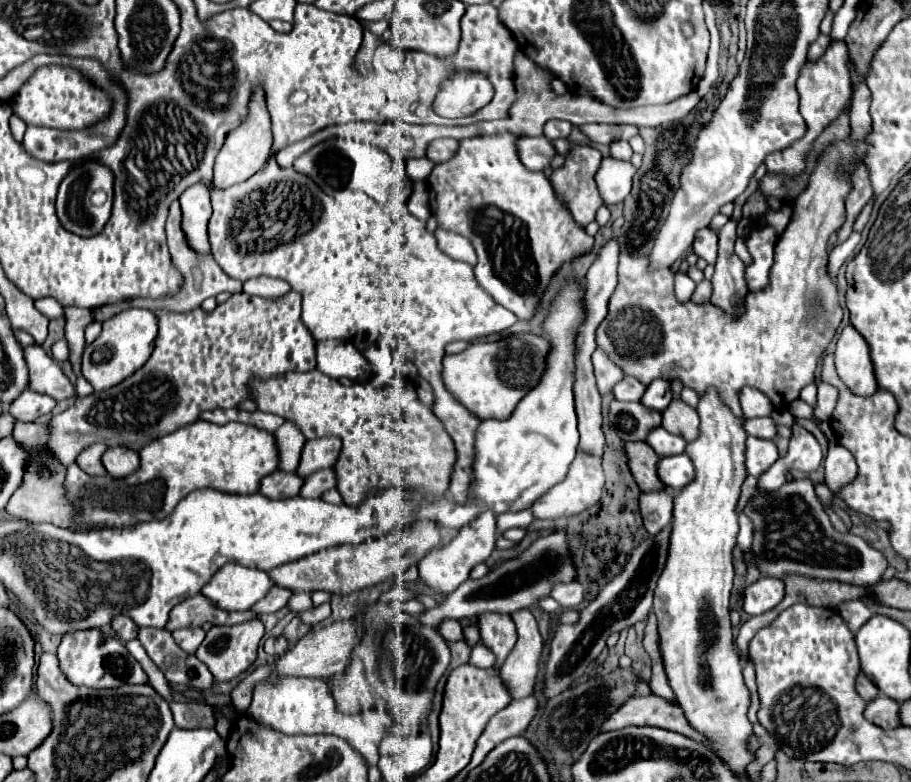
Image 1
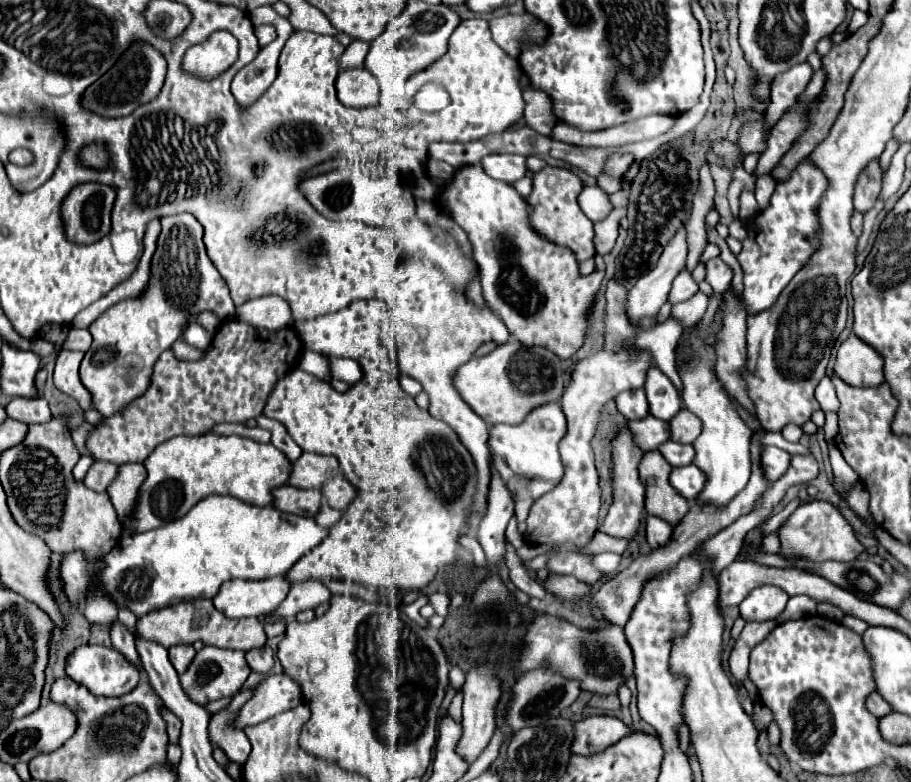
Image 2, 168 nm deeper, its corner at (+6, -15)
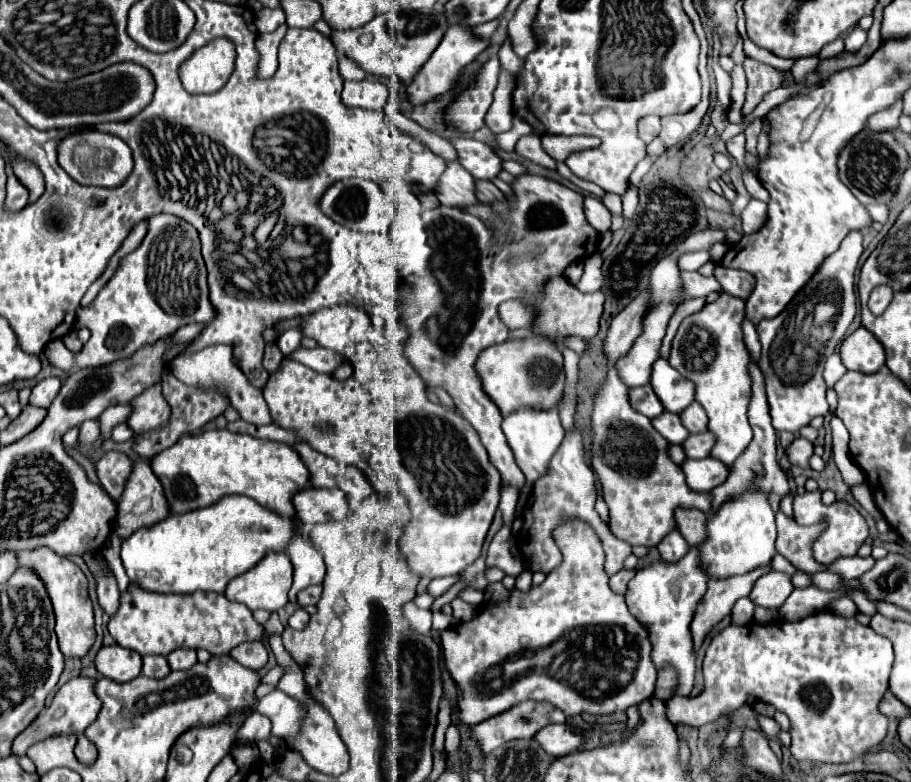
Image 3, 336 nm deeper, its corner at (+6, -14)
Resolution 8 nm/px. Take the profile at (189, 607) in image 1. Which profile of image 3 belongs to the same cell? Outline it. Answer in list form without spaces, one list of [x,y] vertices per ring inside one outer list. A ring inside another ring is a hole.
[[[130,586],[122,596],[120,596],[120,610],[116,616],[110,618],[108,630],[110,636],[124,648],[136,650],[140,656],[144,654],[162,654],[168,656],[176,648],[206,648],[210,654],[224,656],[232,648],[236,648],[242,642],[258,642],[264,636],[264,628],[254,620],[252,612],[236,602],[236,612],[230,610],[234,608],[232,602],[226,600],[224,594],[212,594],[212,592],[192,592],[192,594],[154,594],[154,592],[144,592],[138,586]]]

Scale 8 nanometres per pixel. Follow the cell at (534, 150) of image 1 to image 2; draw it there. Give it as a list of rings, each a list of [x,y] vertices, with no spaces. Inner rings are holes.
[[[486,155],[480,165],[492,179],[500,179],[506,183],[514,183],[526,175],[526,157],[520,155]]]

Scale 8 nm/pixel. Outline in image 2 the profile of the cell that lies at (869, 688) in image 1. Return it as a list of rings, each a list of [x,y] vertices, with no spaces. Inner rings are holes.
[[[876,691],[866,699],[866,707],[868,707],[868,711],[870,711],[872,715],[876,715],[876,717],[884,717],[884,715],[892,713],[892,707],[890,707],[890,705],[882,699],[882,695],[876,693]]]

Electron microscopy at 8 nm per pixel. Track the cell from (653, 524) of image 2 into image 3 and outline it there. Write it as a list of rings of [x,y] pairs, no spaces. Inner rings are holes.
[[[672,530],[668,536],[664,536],[664,540],[656,548],[658,548],[662,560],[674,562],[688,552],[688,542],[682,538],[682,534],[678,530]]]

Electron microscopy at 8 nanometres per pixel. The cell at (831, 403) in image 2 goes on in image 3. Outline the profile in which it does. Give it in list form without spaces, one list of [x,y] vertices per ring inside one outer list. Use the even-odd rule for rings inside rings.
[[[834,352],[834,354],[826,360],[826,368],[824,368],[824,382],[826,382],[826,386],[832,388],[832,386],[842,378],[844,372],[846,372],[846,368],[844,368],[844,364],[840,362],[838,352]]]

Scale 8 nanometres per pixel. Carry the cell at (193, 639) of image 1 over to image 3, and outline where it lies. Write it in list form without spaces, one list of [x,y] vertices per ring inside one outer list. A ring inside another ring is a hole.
[[[178,648],[168,654],[168,662],[172,670],[188,670],[196,664],[196,650],[194,648]]]

